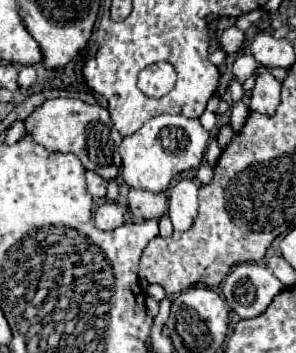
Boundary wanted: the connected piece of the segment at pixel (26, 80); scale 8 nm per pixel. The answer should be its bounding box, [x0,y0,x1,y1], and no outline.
[18,66,36,88]

